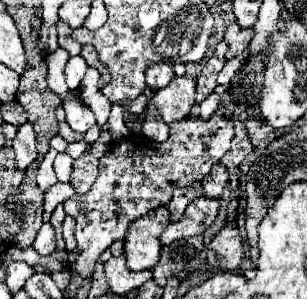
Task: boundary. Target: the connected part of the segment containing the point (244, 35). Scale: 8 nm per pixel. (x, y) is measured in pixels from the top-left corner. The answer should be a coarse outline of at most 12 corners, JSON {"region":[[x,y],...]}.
{"region":[[232,23],[224,33],[226,59],[246,53],[254,29]]}

